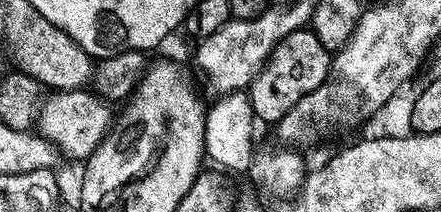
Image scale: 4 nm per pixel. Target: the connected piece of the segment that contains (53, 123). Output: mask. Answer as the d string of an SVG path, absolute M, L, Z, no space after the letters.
M56 90L43 97L38 113L38 131L56 145L56 151L61 157L69 156L72 160L84 162L110 131L114 112L108 108L111 107L92 90Z

